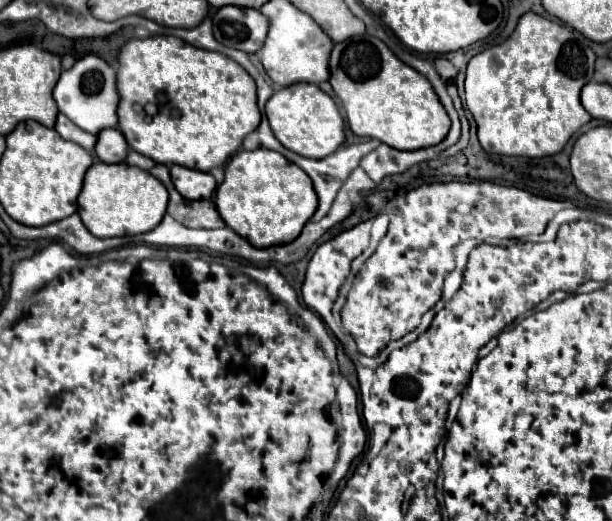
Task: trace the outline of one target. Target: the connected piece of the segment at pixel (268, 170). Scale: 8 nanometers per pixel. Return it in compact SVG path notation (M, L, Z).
M269 149L237 151L225 169L225 181L215 191L221 219L253 247L285 245L293 241L317 209L317 195L309 177L281 153Z

